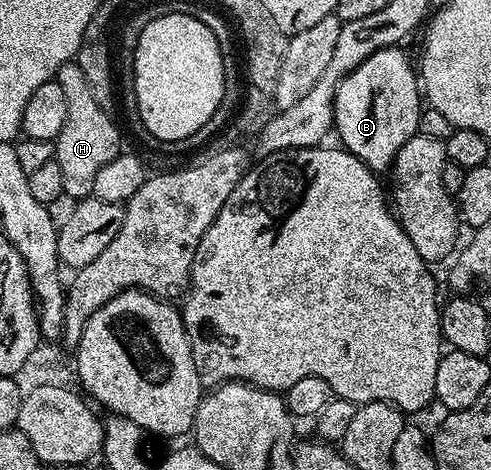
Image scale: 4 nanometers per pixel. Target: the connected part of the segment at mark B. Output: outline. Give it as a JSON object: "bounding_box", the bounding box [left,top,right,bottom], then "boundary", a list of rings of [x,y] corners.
{"bounding_box":[334,46,421,173],"boundary":[[[391,46],[383,51],[376,51],[367,60],[362,61],[341,80],[336,89],[334,104],[334,134],[339,134],[338,142],[346,151],[353,153],[376,173],[383,173],[397,157],[401,145],[409,141],[409,137],[417,134],[419,129],[419,112],[421,110],[421,83],[417,71],[411,68],[411,59],[403,52],[402,46]]]}

